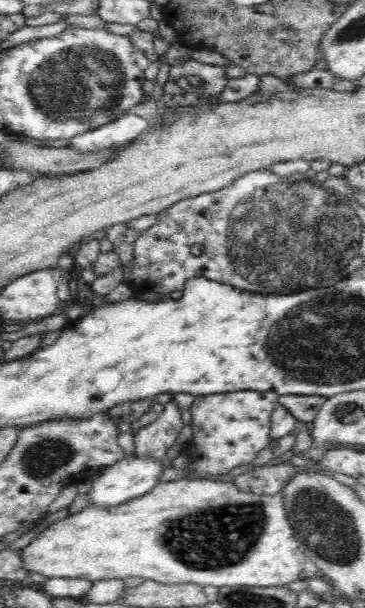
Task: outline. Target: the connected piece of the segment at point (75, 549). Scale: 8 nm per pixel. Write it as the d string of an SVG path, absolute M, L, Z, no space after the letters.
M181 478L160 482L140 497L116 507L89 506L54 522L22 549L26 573L96 581L141 577L158 583L196 583L252 587L285 587L291 581L319 575L316 564L304 555L294 537L280 492L256 495L226 481Z

